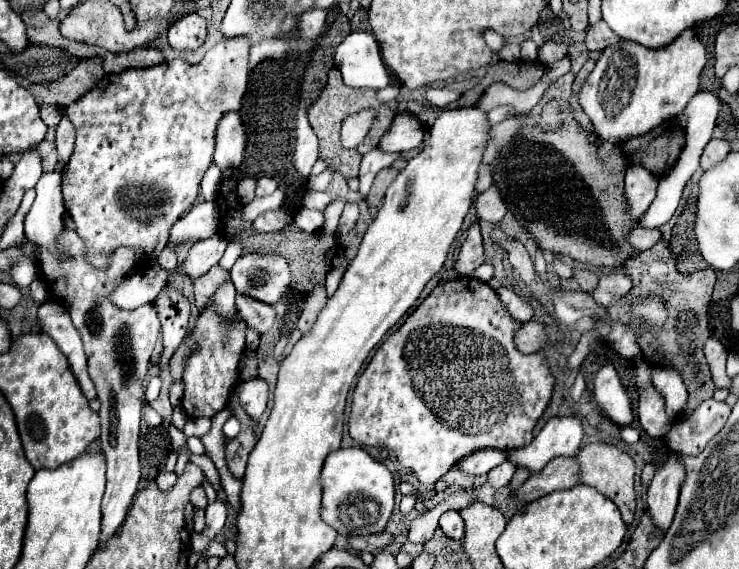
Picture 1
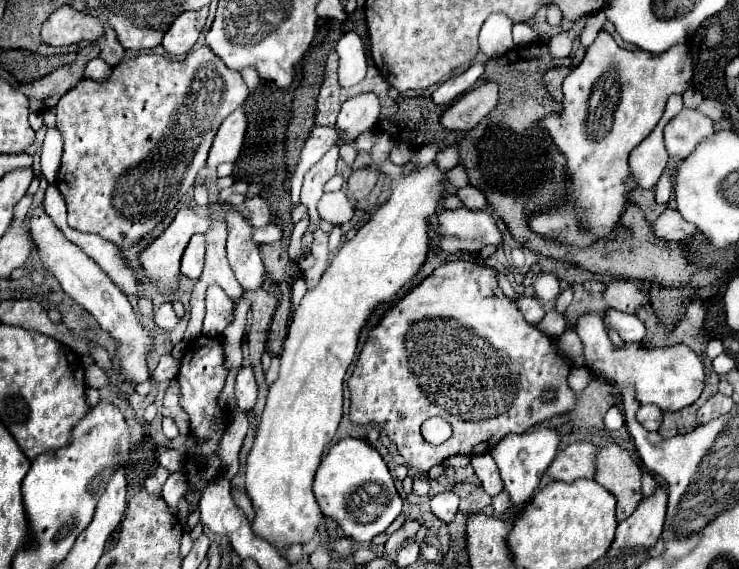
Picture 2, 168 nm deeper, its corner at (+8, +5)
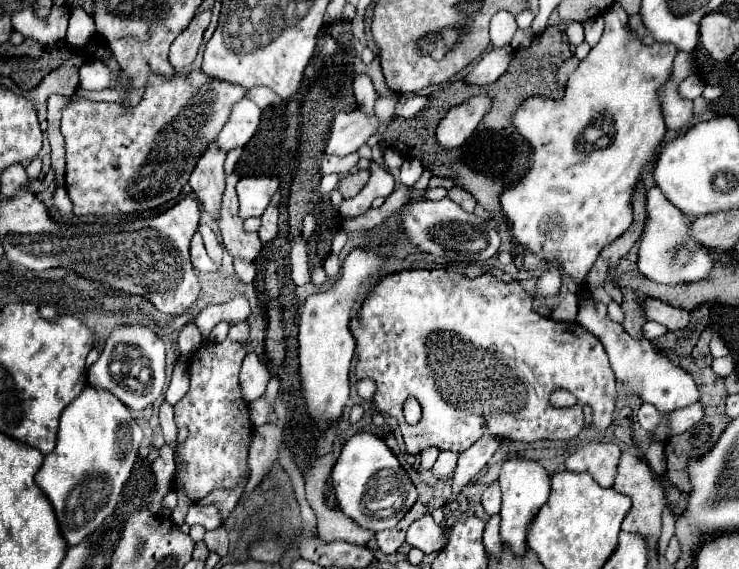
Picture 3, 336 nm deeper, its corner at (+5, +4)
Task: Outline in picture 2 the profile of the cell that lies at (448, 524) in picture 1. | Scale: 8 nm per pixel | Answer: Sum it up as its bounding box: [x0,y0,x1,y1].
[430,492,458,524]

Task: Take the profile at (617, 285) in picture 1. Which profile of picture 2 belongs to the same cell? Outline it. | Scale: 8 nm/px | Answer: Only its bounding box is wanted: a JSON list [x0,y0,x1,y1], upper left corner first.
[602,278,644,314]

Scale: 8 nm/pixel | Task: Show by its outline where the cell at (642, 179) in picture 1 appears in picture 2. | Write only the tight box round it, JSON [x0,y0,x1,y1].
[628,96,682,190]

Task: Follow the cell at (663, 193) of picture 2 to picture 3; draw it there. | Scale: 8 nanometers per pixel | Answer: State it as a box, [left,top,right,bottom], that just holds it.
[637,187,715,285]

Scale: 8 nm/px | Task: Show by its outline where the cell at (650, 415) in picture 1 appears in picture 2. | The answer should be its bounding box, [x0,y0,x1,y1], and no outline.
[638,404,662,430]

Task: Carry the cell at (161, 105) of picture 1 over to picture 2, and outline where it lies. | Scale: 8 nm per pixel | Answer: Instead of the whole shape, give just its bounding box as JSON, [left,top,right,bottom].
[56,44,248,246]

